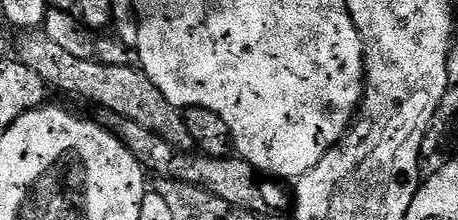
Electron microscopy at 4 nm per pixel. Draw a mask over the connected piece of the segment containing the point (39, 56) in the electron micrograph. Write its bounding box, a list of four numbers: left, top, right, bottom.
[17,30,195,150]

